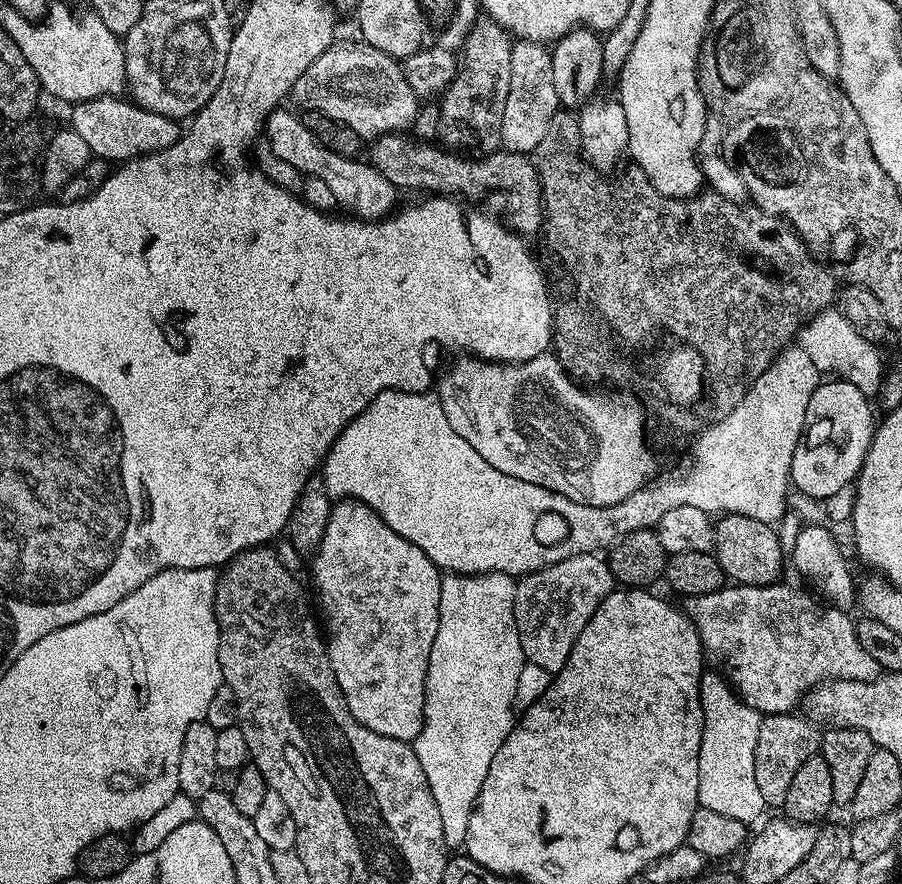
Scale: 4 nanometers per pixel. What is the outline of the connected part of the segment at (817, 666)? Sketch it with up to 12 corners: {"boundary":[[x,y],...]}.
{"boundary":[[784,583],[682,604],[761,714],[873,680],[853,617]]}

